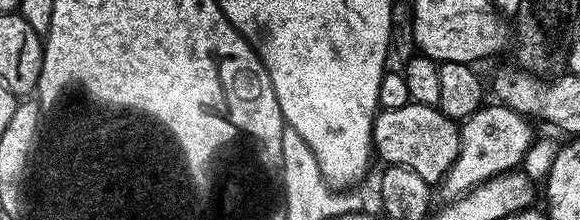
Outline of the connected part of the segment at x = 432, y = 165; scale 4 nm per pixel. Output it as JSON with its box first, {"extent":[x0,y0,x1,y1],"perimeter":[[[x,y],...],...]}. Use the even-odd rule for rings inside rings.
{"extent":[374,102,462,185],"perimeter":[[[410,102],[404,109],[379,110],[374,116],[374,151],[391,167],[412,169],[431,185],[441,184],[452,169],[460,149],[462,132],[459,124],[448,118],[438,107]]]}

